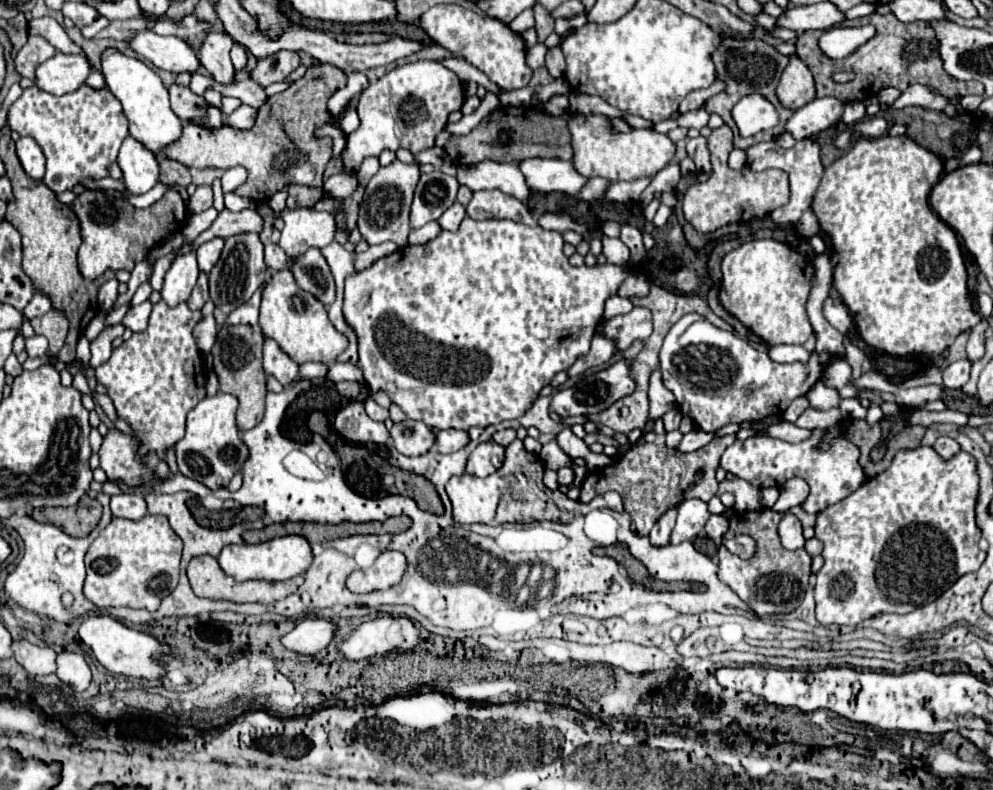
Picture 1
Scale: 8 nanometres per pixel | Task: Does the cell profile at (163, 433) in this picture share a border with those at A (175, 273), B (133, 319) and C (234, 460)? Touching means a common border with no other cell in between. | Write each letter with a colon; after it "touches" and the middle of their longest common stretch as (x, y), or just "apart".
A: touches (170, 306)
B: touches (147, 321)
C: touches (185, 420)

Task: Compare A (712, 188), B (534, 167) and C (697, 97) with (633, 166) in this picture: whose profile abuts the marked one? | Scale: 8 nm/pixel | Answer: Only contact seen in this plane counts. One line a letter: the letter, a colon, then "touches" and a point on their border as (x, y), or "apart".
A: apart
B: touches (578, 171)
C: apart

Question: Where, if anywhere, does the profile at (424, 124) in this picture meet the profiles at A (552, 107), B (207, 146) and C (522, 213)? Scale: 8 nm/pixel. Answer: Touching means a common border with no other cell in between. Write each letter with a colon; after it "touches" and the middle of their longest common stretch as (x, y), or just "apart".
A: apart
B: touches (325, 167)
C: apart

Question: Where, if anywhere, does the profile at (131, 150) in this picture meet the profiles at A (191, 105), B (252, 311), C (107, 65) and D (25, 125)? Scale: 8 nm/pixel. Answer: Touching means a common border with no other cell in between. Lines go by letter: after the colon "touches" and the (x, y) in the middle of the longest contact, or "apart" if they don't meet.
A: apart
B: apart
C: touches (144, 145)
D: touches (120, 147)

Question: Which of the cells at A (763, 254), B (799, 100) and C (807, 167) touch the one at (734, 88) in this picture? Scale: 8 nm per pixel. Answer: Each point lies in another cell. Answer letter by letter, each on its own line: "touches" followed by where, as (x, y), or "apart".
A: apart
B: touches (783, 71)
C: touches (759, 141)

